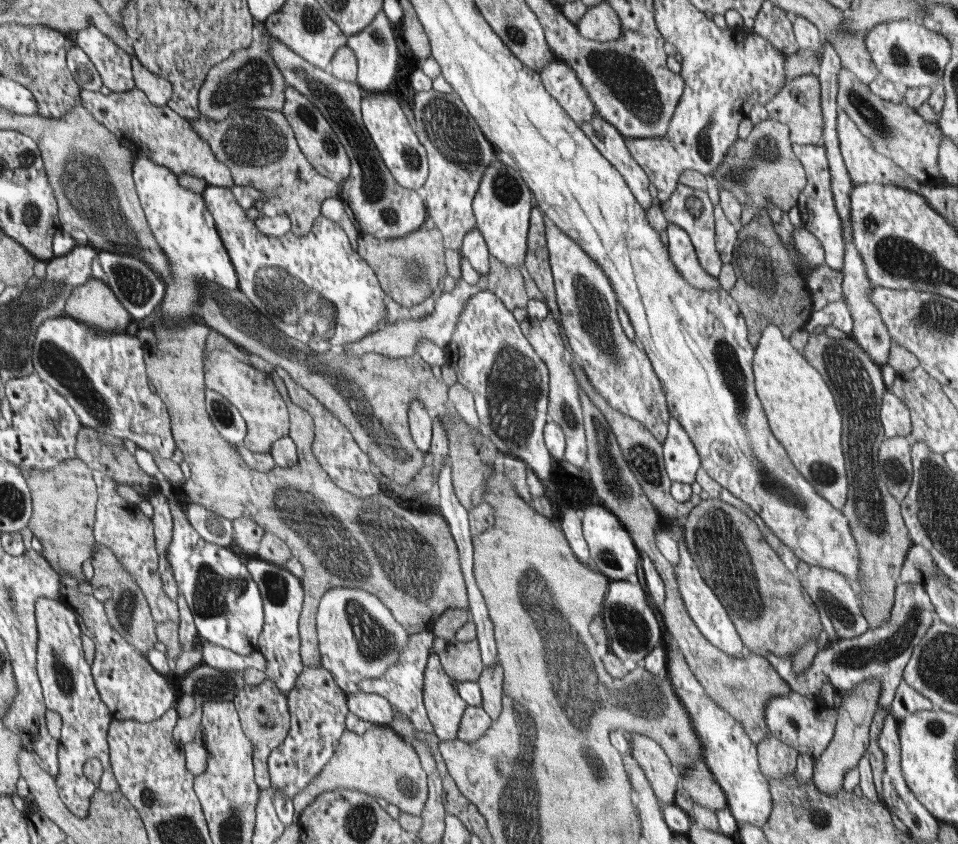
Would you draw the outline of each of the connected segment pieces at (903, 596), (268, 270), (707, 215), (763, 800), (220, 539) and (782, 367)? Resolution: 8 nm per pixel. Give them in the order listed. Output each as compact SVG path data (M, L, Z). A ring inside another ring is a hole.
M899 582L895 590L895 603L890 611L890 618L879 627L869 628L861 636L852 639L839 639L830 646L818 650L815 659L804 674L797 675L792 672L792 658L789 656L776 656L769 651L766 658L777 669L782 680L787 680L791 690L807 697L819 696L820 688L826 683L831 684L837 693L850 692L858 688L860 683L868 679L878 679L881 691L878 697L878 707L887 708L893 702L895 690L902 682L902 674L914 647L927 634L937 614L931 603L924 584L910 584Z
M207 185L202 197L216 220L217 231L228 249L233 267L237 271L239 288L282 332L310 345L314 352L343 348L370 335L387 316L388 294L382 288L378 276L369 263L352 247L345 229L337 222L319 216L313 229L306 236L296 236L291 230L284 236L266 236L246 217L246 211L238 204L228 187Z
M678 183L673 195L670 196L670 199L666 203L661 203L661 207L669 224L677 224L689 234L701 267L710 276L717 278L720 274L723 261L721 260L720 253L717 251L716 245L716 206L709 200L707 192L692 189L682 183Z
M667 630L664 633L663 644L667 652L667 669L670 686L674 688L679 700L685 704L693 727L703 744L704 763L708 765L712 776L722 787L727 798L727 806L737 822L763 828L774 811L774 800L771 786L758 769L756 745L750 740L745 728L726 712L721 705L716 704L698 681L696 674L689 667L685 655L681 652L677 640Z
M188 503L183 509L190 524L206 541L227 549L230 549L230 546L234 544L231 519L227 519L219 515L218 512L207 509L198 503Z
M777 323L766 324L757 347L758 364L753 364L753 372L758 372L757 396L762 396L762 400L766 400L766 412L770 412L770 424L774 424L774 436L778 441L782 440L781 444L786 448L786 454L794 467L815 488L815 491L834 508L842 511L848 498L849 484L846 476L845 452L841 442L842 418L829 385L804 358L801 351L796 350L782 335Z

